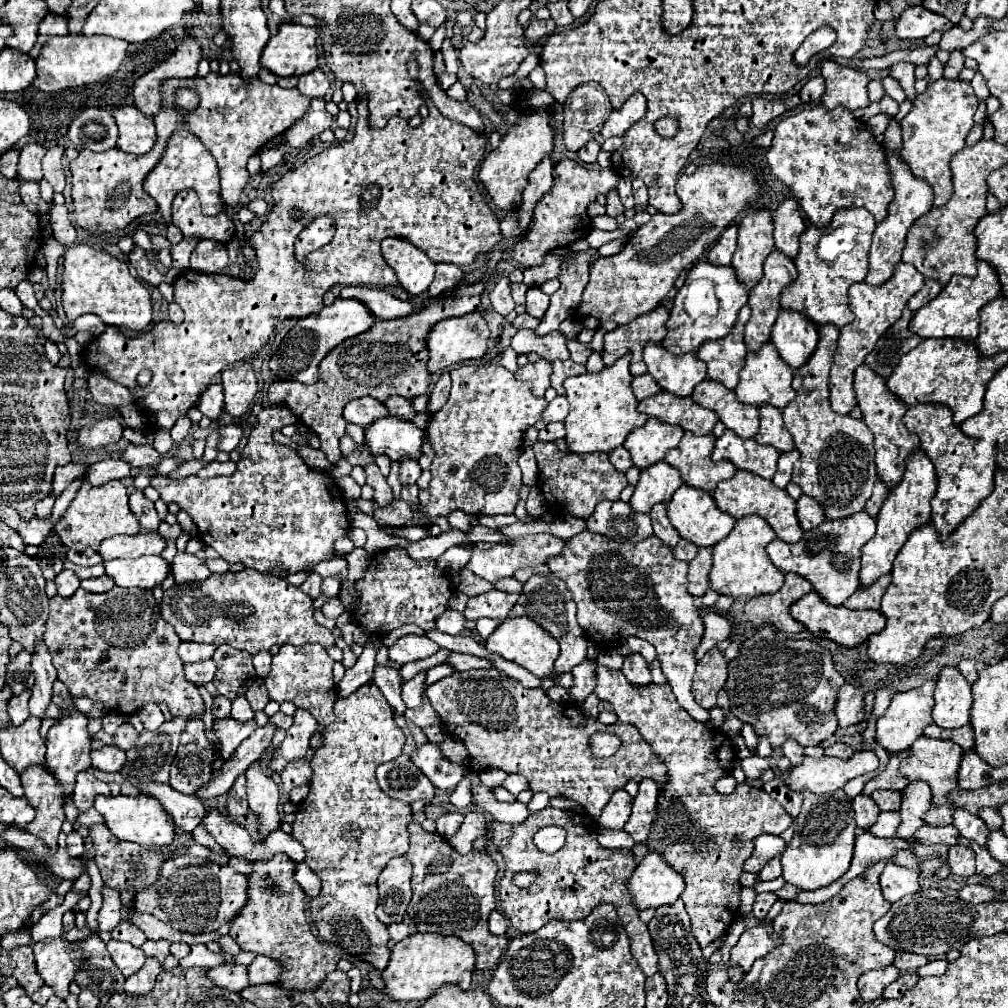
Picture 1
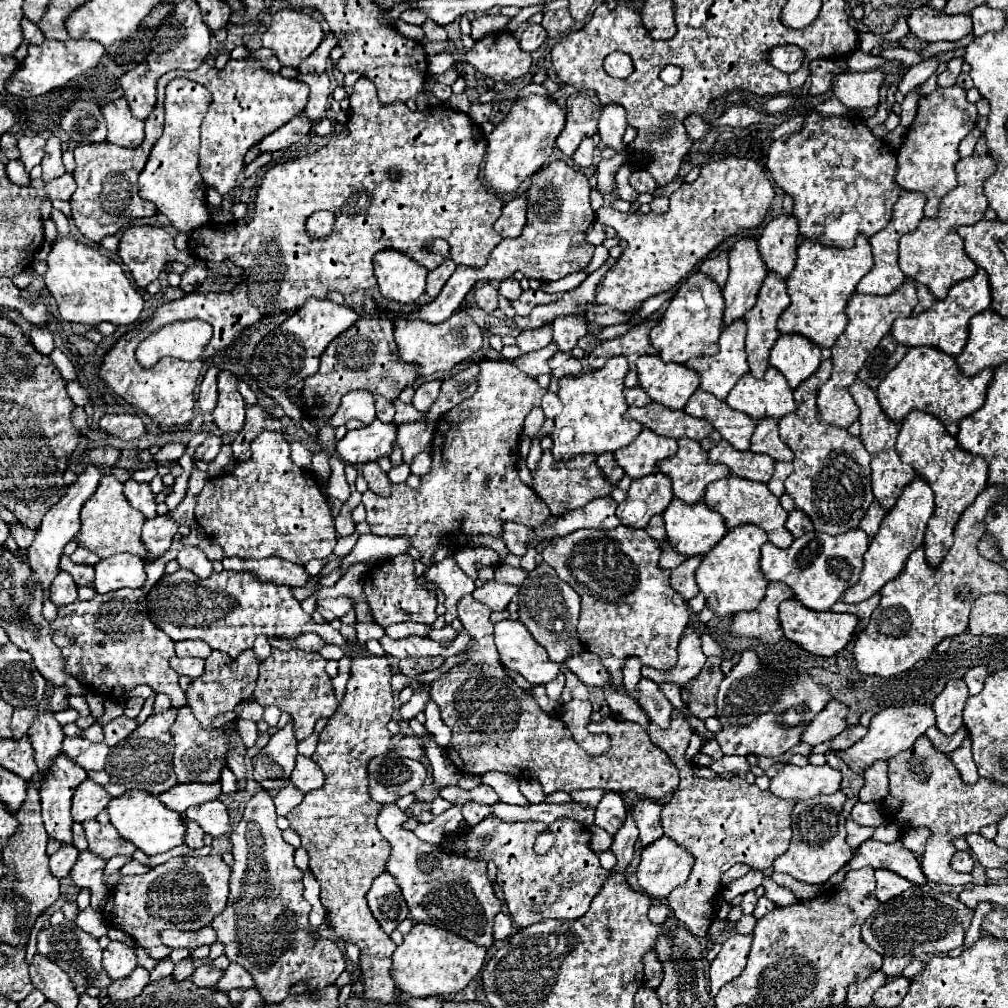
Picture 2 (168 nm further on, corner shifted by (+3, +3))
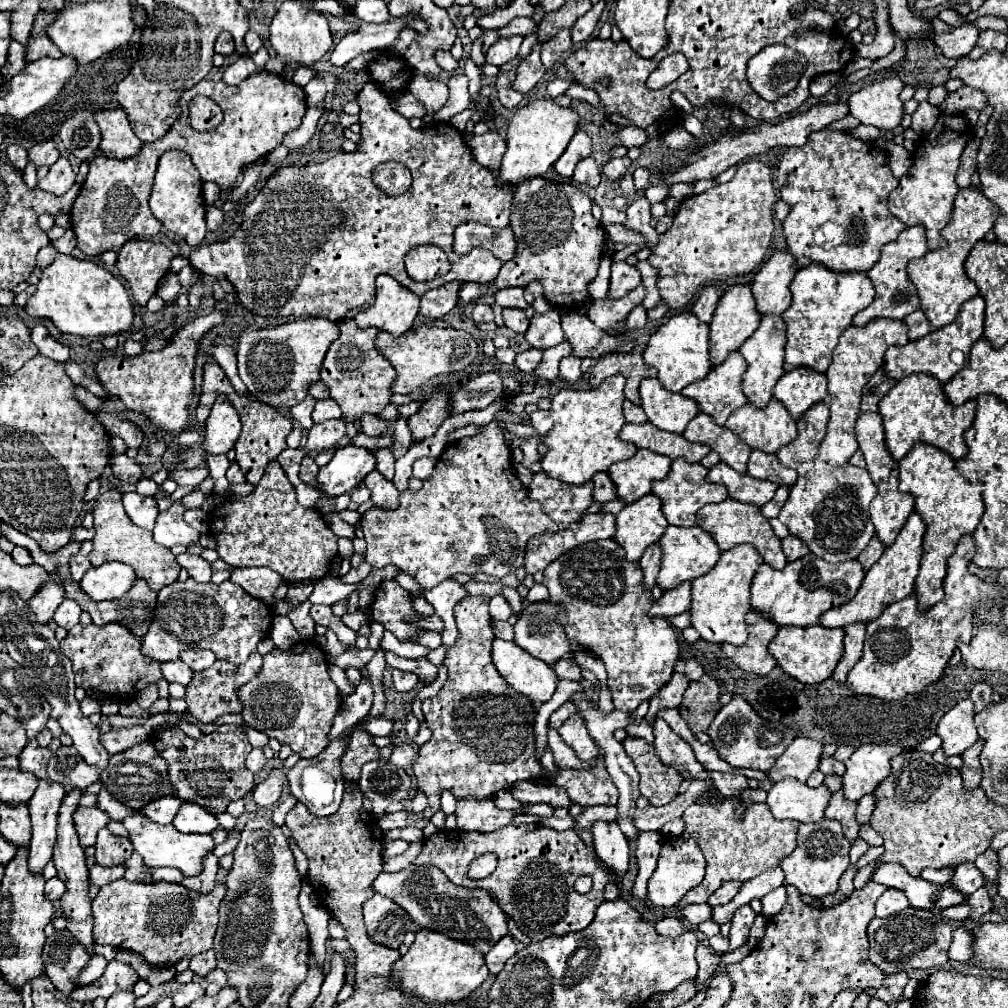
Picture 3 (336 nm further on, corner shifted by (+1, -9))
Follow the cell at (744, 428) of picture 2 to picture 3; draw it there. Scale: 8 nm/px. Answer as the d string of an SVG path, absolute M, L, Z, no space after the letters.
M698 413L688 423L688 427L682 435L692 443L704 443L704 445L712 447L712 451L716 451L720 455L720 461L724 461L738 473L746 473L746 461L748 461L752 449L744 441L736 439L736 435L732 431L728 431L726 427L712 423L712 419L708 419L708 415Z

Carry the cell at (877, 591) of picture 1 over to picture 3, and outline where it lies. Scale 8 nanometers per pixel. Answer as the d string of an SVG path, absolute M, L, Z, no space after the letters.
M852 623L844 629L844 653L842 659L838 661L832 679L844 681L848 671L856 665L856 661L862 657L862 645L864 645L864 633L866 625L864 623Z

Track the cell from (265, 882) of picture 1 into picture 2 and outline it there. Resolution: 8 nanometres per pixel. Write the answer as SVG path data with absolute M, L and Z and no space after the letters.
M260 789L246 803L242 821L232 831L232 875L230 895L226 909L212 921L218 941L226 945L226 957L232 963L246 967L254 977L254 987L264 1001L280 1003L290 995L290 989L298 983L306 983L308 991L324 989L332 985L346 969L346 961L340 947L330 939L312 939L310 935L310 903L302 897L302 871L294 865L294 847L282 839L282 831L276 825L276 807L266 789Z

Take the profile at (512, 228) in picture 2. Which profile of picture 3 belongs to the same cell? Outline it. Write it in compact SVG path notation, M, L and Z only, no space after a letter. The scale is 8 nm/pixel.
M476 221L462 223L454 231L454 251L456 255L466 255L470 249L482 247L492 251L500 261L510 261L516 251L516 237L510 227L492 229L488 225L480 225Z

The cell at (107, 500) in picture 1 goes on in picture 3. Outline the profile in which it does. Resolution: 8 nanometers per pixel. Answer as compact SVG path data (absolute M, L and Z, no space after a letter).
M112 489L112 491L102 493L96 499L92 513L94 513L94 529L96 529L96 535L92 539L94 549L88 555L92 567L98 567L98 565L108 563L108 561L126 563L126 565L134 567L136 577L144 579L152 587L152 591L160 591L162 587L166 587L178 579L180 565L176 563L176 557L172 555L172 551L166 547L160 547L152 539L152 531L144 531L142 527L136 527L128 519L128 515L122 507L122 495L118 491Z

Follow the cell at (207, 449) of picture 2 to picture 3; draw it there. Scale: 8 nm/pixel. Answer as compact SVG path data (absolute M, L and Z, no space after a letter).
M194 467L194 469L174 469L174 471L170 471L170 477L178 485L198 487L208 477L208 469L202 469L202 467Z

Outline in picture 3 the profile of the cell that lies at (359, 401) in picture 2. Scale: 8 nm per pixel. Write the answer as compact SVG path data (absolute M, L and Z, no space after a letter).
M324 421L324 423L314 423L312 429L310 429L310 435L308 435L308 443L306 447L310 451L324 451L324 449L330 449L334 447L342 435L346 433L346 427L344 427L344 421Z

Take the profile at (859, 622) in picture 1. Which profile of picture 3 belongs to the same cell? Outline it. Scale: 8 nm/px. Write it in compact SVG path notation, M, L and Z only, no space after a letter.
M822 625L812 627L780 627L772 643L768 645L768 653L776 659L776 665L796 681L804 685L818 685L826 681L834 667L838 665L844 653L844 631L842 629L826 629Z

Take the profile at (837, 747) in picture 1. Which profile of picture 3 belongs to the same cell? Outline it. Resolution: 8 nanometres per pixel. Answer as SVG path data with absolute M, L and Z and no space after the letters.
M842 791L832 795L832 799L830 799L830 803L828 803L826 811L824 811L824 815L828 819L836 819L842 825L846 839L852 841L852 843L858 839L858 829L860 829L856 817L854 817L854 811L856 811L856 803L844 799Z

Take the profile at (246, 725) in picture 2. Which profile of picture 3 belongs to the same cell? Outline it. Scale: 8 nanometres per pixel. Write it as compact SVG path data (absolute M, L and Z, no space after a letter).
M252 749L250 755L246 757L246 767L248 767L254 775L258 775L258 773L266 767L266 763L268 763L268 761L266 761L262 749Z

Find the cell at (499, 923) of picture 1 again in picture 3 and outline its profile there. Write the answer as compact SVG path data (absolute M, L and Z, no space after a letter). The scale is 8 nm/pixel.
M504 937L504 939L500 939L500 941L486 953L486 965L488 965L488 971L490 971L492 975L498 975L498 973L504 969L506 961L508 961L512 955L516 955L514 939L512 939L512 937Z

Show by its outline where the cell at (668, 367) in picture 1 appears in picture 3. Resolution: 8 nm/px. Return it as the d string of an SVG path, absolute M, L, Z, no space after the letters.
M644 379L640 385L640 397L648 421L668 433L682 433L698 415L696 401L666 391L658 379Z

